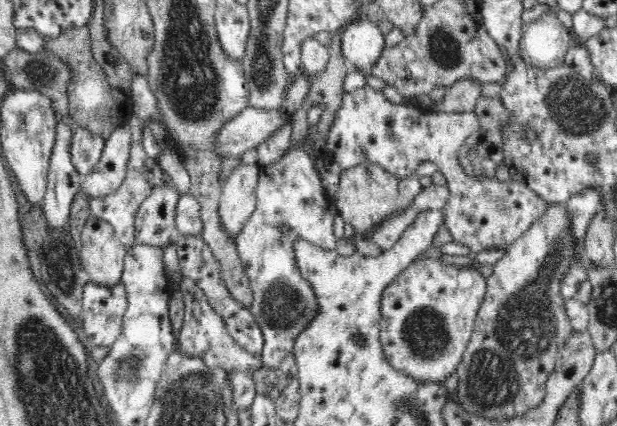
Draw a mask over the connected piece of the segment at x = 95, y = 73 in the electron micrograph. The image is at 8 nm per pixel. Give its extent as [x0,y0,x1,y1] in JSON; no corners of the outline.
[43,26,133,138]

